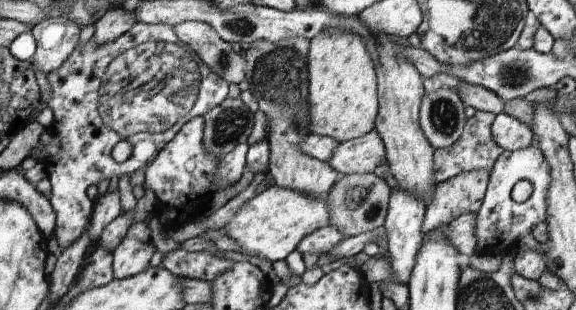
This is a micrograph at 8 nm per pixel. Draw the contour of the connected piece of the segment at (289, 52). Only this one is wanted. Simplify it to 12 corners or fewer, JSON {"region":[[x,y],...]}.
{"region":[[308,36],[256,40],[245,79],[268,118],[266,171],[324,198],[340,178],[303,152]]}

